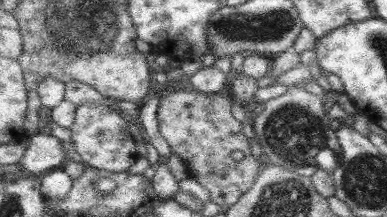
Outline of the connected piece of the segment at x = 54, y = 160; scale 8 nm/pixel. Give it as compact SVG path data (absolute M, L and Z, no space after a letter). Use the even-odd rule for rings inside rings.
M32 130L27 142L27 150L21 161L23 175L42 177L52 169L60 169L68 159L63 141L52 134L36 133Z

